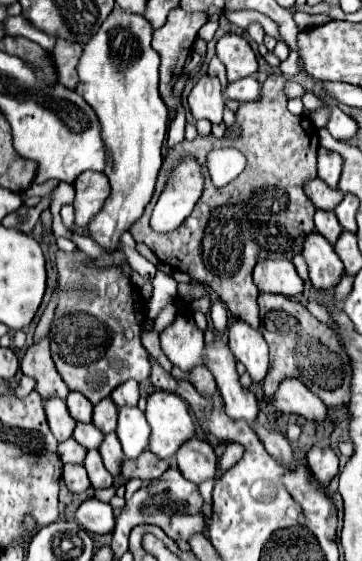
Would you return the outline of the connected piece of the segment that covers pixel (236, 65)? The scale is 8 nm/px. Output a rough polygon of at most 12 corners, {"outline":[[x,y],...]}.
{"outline":[[226,34],[216,54],[226,66],[228,82],[258,70],[246,38]]}

